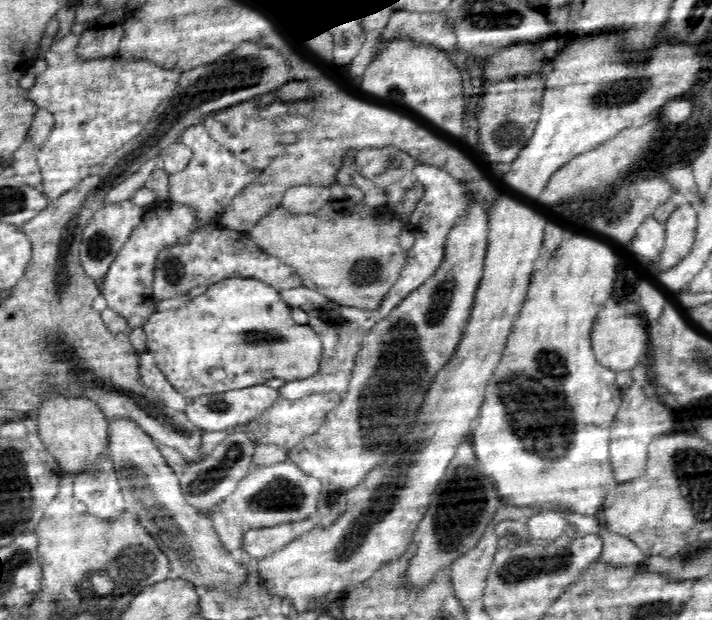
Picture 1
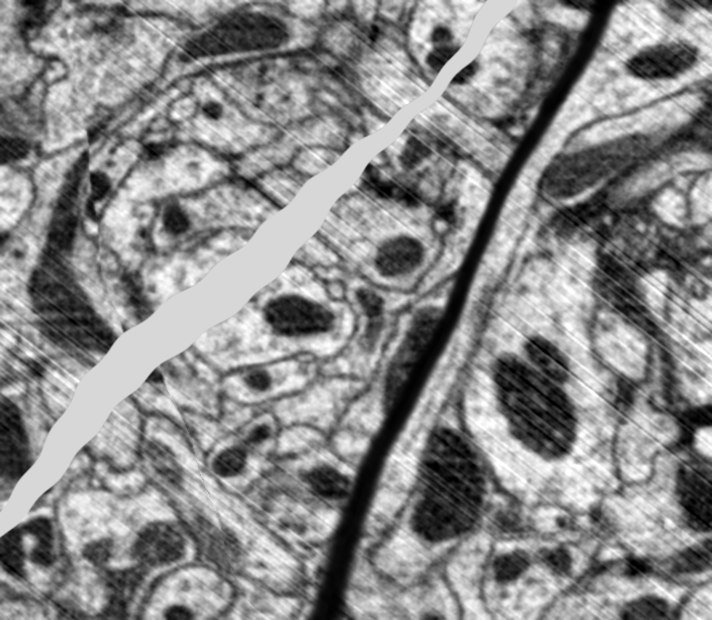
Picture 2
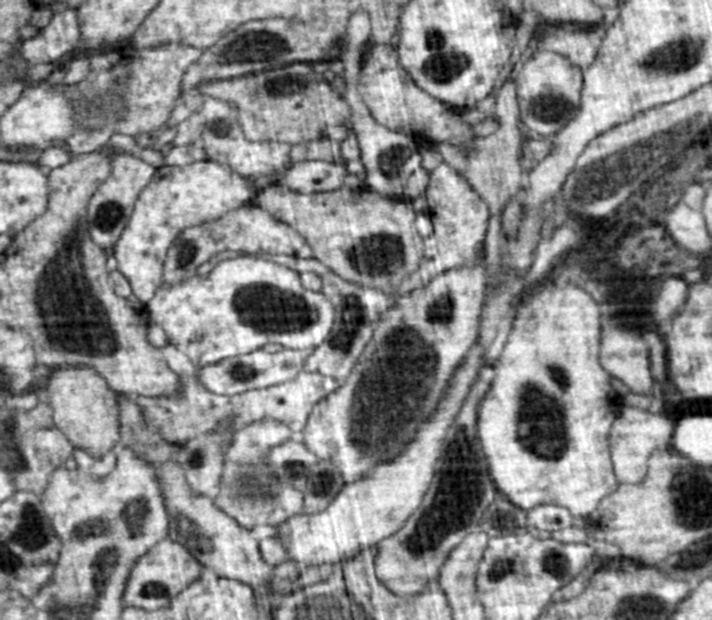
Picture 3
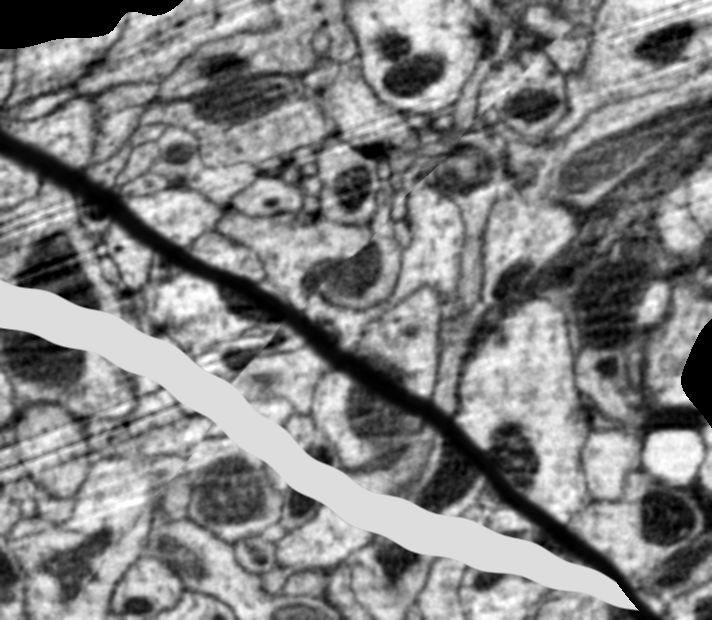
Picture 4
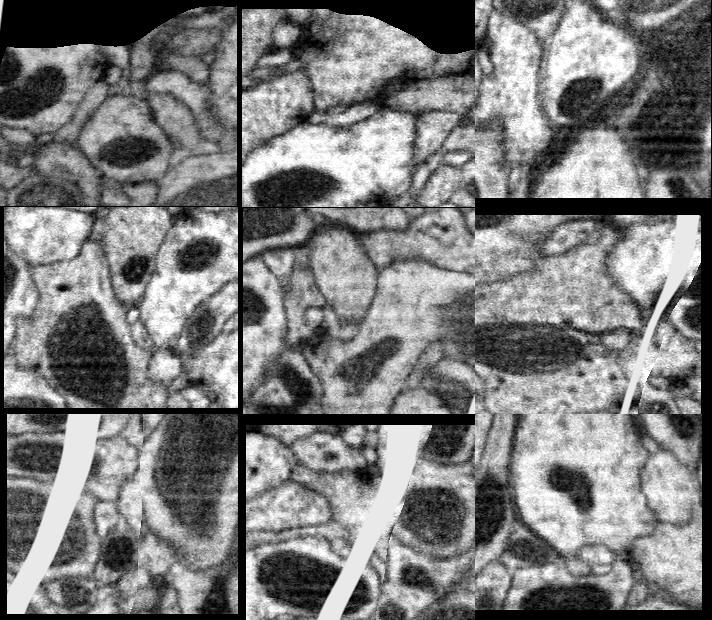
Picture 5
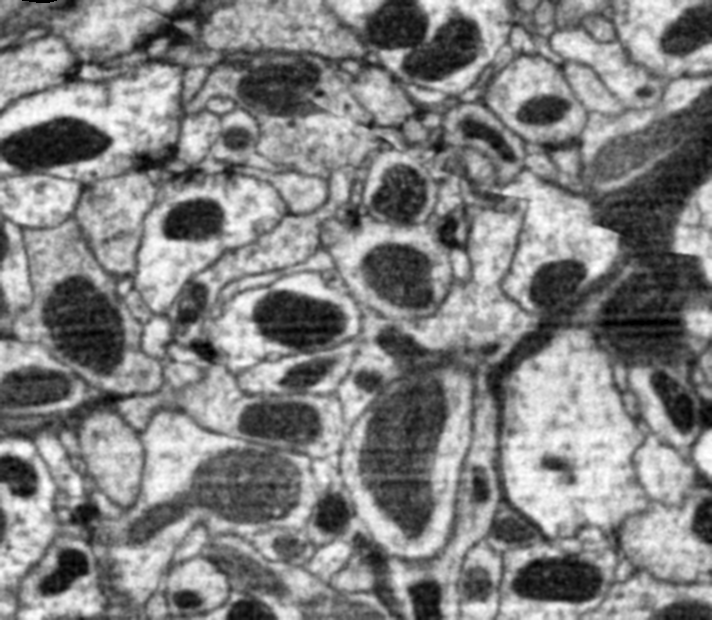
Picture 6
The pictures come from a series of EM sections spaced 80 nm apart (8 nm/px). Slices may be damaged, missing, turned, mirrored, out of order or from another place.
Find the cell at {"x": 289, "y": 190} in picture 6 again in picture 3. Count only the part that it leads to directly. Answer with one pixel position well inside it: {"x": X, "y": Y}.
{"x": 311, "y": 176}

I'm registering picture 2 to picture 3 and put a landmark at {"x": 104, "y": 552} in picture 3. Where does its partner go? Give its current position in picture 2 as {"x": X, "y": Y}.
{"x": 127, "y": 574}

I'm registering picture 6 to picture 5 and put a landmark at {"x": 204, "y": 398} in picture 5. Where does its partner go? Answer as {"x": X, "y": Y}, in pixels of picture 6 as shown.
{"x": 202, "y": 361}

